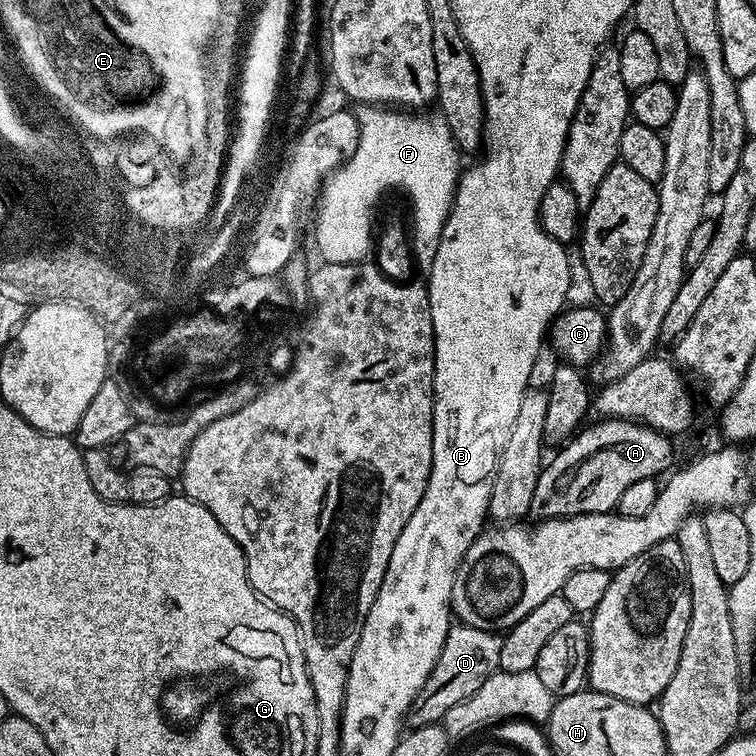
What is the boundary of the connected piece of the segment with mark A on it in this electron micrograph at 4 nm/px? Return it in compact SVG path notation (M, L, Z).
M604 418L596 423L600 424L589 423L581 427L580 431L561 447L564 449L553 460L551 457L540 469L531 511L537 521L561 520L567 516L613 511L619 505L622 493L629 486L634 486L634 482L656 480L673 467L672 444L668 441L671 439L665 433L649 428L646 424L637 424L634 420Z

